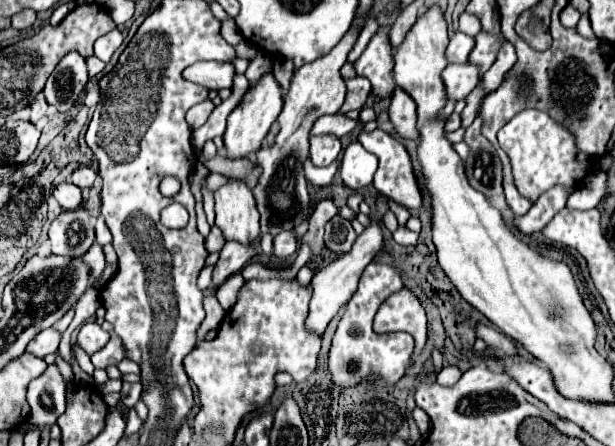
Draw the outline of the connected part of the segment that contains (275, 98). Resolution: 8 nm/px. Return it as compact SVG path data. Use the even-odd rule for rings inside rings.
M266 72L248 92L242 96L238 108L228 116L228 126L224 132L224 146L228 150L228 158L244 158L250 152L260 150L264 136L268 134L272 122L278 118L282 110L282 90L280 84L274 80L272 72Z

